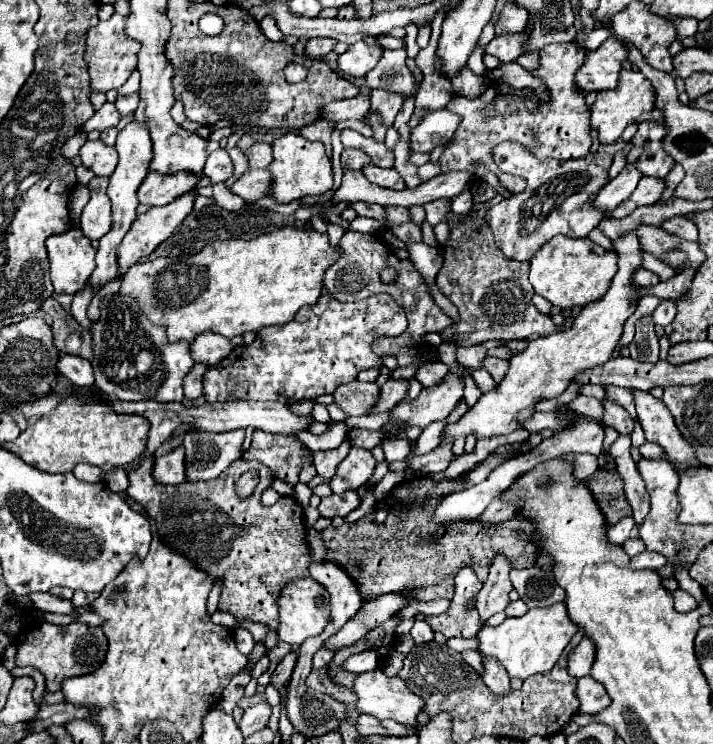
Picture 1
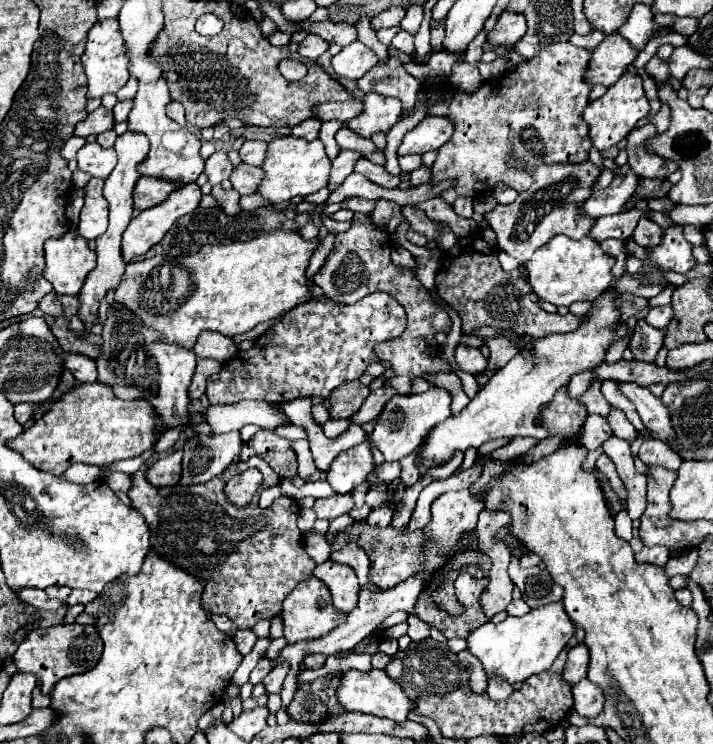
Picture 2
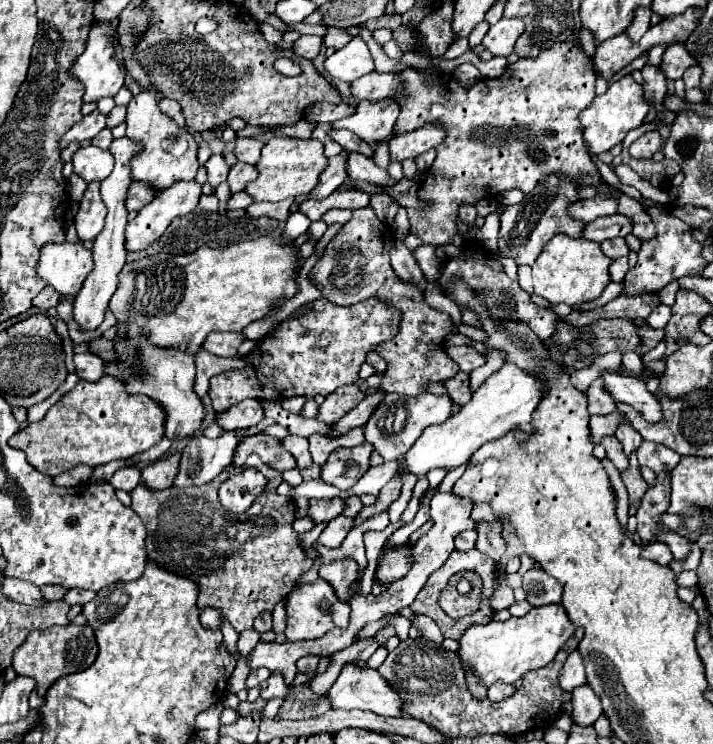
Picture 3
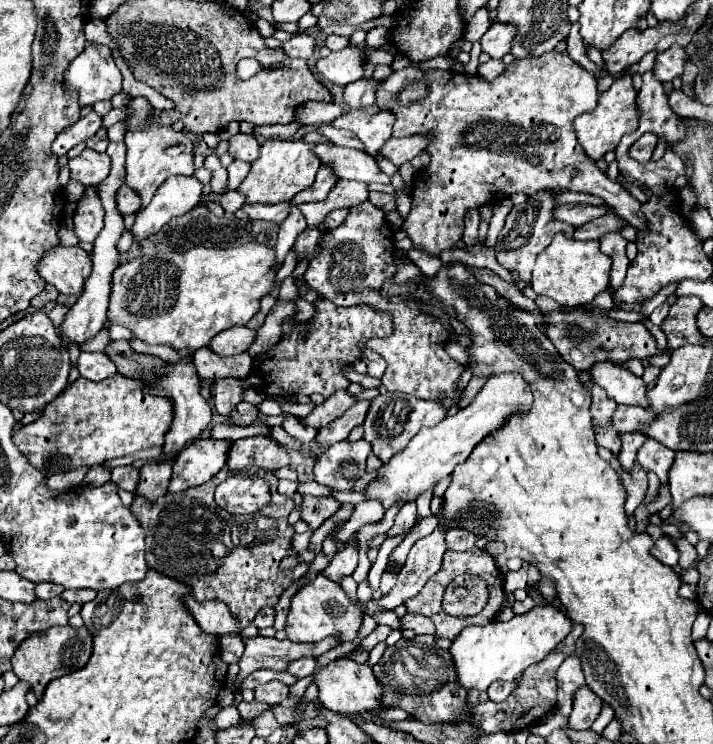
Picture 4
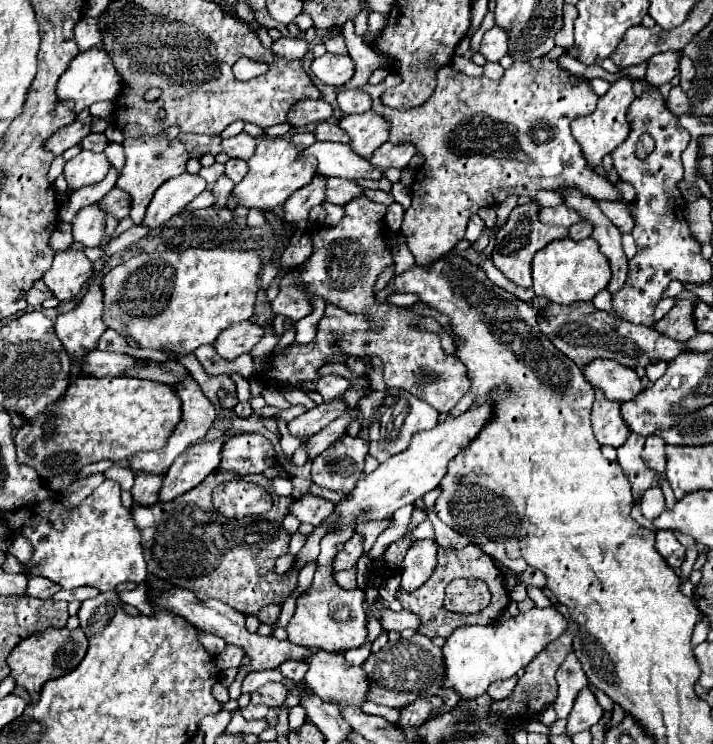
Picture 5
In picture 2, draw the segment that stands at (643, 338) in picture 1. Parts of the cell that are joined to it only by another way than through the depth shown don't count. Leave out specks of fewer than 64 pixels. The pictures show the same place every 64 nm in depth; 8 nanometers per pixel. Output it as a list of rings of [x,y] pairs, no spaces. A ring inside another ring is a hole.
[[[638,322],[634,326],[634,336],[632,336],[632,344],[630,350],[634,352],[636,360],[644,360],[644,362],[652,362],[658,354],[658,350],[664,344],[664,330],[652,328],[646,322]]]

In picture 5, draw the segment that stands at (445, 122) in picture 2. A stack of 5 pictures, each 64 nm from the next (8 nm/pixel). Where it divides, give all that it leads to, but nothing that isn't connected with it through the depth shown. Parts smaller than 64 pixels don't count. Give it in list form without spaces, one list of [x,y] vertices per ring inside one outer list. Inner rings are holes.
[[[386,142],[370,156],[370,164],[374,168],[380,168],[382,172],[386,172],[388,168],[400,168],[402,170],[404,166],[408,166],[408,162],[414,154],[416,154],[416,148],[410,144],[396,146],[396,144]]]

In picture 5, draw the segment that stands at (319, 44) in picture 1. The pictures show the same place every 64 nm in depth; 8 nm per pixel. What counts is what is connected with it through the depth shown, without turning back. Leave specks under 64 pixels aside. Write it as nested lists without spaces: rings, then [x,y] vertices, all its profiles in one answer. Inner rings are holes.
[[[292,36],[290,38],[278,38],[270,46],[270,52],[274,56],[286,58],[286,60],[300,60],[308,50],[310,50],[308,42],[304,42],[302,38],[292,38]]]

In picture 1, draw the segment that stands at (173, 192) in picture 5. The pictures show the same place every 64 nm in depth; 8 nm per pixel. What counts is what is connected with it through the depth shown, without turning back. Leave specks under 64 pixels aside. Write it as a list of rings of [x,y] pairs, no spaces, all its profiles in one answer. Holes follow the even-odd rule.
[[[190,192],[190,196],[178,196],[176,200],[172,200],[172,204],[158,206],[158,208],[150,208],[148,212],[136,216],[136,220],[132,222],[132,228],[128,230],[128,234],[124,236],[122,244],[120,244],[118,250],[116,250],[116,254],[118,254],[118,264],[120,264],[120,276],[122,276],[132,264],[144,260],[160,242],[164,242],[164,240],[174,232],[174,228],[192,212],[194,198],[196,198],[196,192]]]

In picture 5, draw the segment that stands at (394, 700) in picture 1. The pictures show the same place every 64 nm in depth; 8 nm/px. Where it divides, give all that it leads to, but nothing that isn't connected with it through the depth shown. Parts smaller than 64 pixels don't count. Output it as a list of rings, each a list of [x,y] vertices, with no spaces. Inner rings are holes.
[[[316,652],[304,662],[308,664],[304,684],[322,700],[342,706],[360,706],[366,700],[366,672],[360,666],[350,666],[342,654]]]

